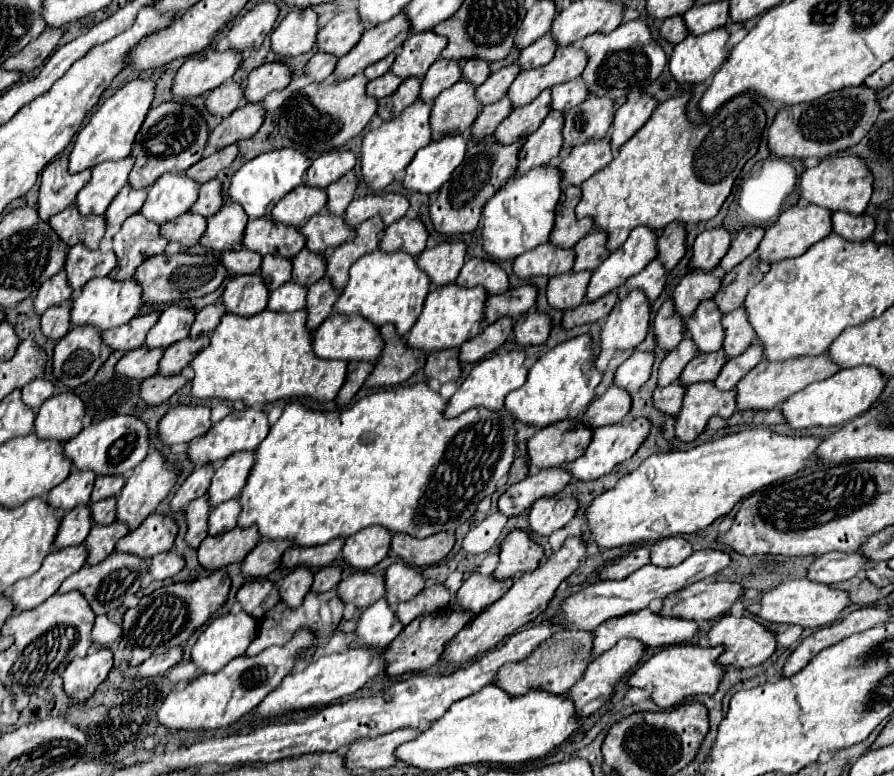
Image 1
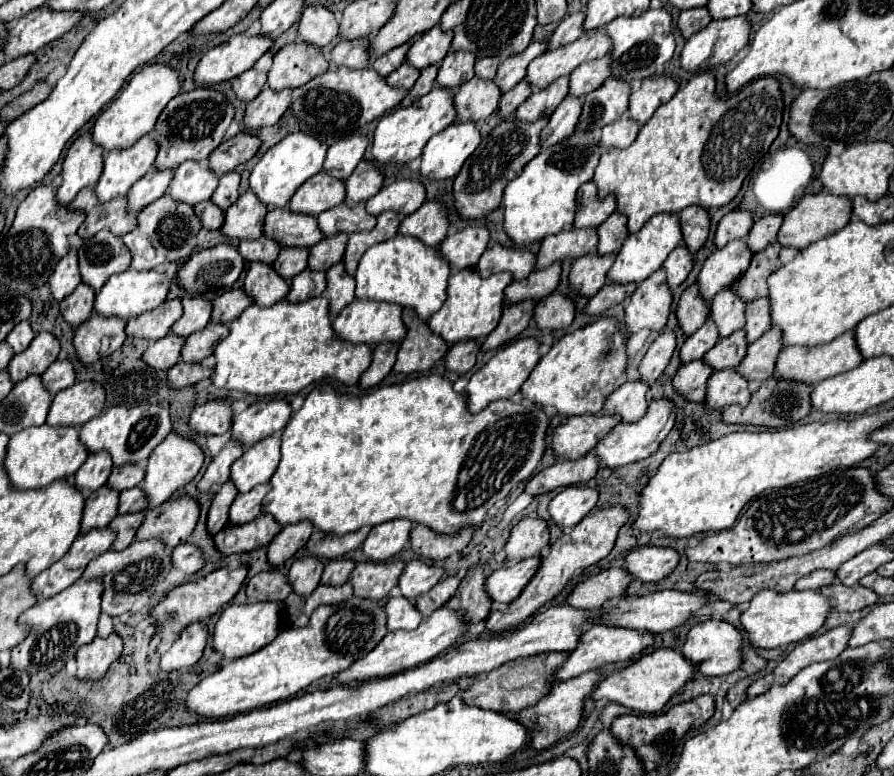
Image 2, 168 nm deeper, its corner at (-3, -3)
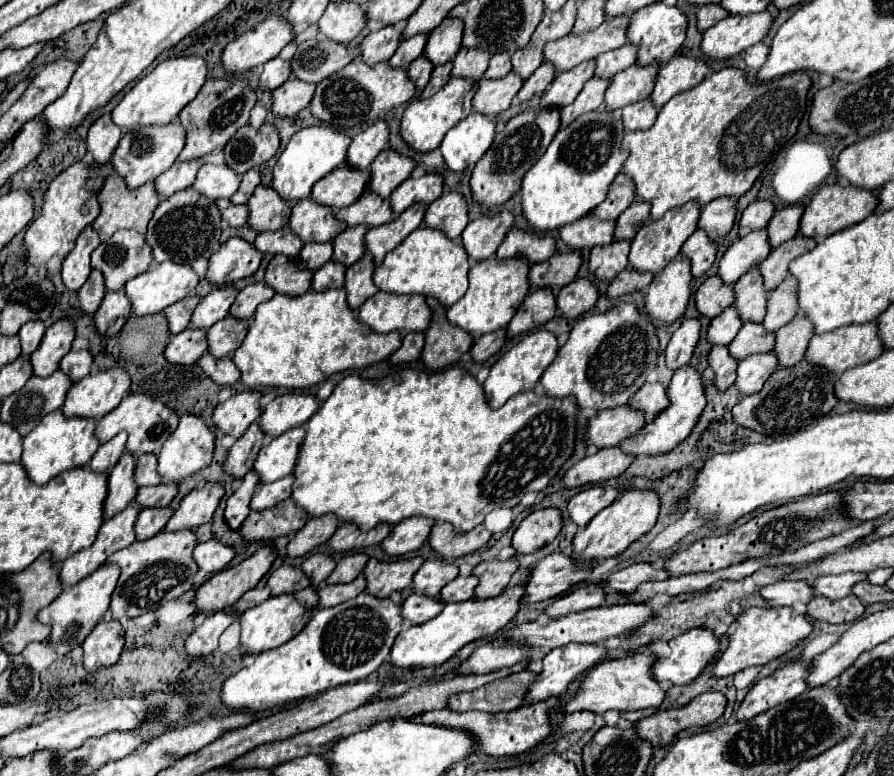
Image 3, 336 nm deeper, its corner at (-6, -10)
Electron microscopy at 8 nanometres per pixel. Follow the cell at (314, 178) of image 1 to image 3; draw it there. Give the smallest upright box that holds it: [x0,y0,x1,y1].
[348,118,390,168]

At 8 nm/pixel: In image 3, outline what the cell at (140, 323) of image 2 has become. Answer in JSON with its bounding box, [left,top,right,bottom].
[166,294,202,334]

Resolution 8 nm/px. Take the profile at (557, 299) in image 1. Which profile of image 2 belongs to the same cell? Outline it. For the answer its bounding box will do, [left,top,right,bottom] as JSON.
[569,253,615,297]

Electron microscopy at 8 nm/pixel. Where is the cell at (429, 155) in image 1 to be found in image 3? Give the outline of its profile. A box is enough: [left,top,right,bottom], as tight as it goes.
[442,114,496,172]

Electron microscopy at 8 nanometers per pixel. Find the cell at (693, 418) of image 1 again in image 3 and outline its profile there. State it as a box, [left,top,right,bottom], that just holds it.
[736,352,778,394]

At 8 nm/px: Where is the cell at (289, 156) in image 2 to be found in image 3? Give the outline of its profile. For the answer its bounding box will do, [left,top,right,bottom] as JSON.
[272,126,352,202]

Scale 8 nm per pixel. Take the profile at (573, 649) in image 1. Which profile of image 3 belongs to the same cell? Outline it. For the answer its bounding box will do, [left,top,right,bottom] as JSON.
[448,670,536,712]

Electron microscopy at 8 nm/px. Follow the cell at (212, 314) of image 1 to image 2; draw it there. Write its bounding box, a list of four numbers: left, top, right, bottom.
[211,289,253,325]

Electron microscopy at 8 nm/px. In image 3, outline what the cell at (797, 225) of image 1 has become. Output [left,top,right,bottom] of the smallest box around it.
[800,184,878,238]

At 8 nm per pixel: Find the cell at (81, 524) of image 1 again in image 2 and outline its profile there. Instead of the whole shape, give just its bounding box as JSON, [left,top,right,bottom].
[81,487,119,533]

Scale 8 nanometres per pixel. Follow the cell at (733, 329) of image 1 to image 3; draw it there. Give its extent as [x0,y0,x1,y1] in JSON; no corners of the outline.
[762,276,798,332]

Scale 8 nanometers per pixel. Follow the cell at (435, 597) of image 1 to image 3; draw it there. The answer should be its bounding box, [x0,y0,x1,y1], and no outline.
[440,576,478,602]

